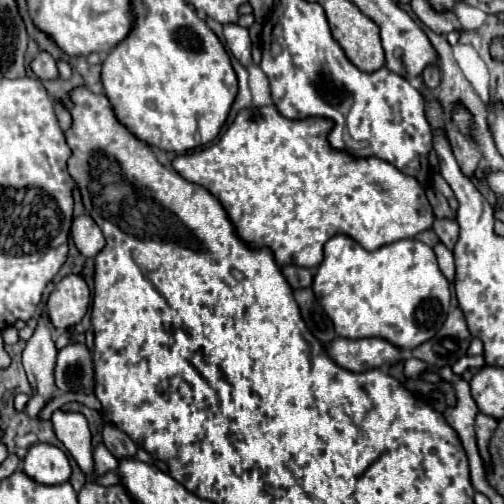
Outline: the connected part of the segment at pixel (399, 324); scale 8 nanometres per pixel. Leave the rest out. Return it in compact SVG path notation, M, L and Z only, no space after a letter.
M336 234L324 246L324 260L312 284L318 302L330 316L334 330L344 338L384 338L400 350L412 350L430 340L444 324L450 308L450 284L436 264L434 250L420 240L398 240L378 250L364 250L346 234Z

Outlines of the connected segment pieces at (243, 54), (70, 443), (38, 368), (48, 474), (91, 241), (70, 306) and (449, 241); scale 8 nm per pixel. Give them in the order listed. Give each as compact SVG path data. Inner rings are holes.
M226 24L224 26L224 40L226 40L226 46L228 50L232 52L232 56L244 66L248 68L252 64L252 42L250 42L250 36L248 36L248 30L238 26L238 24Z
M56 410L50 421L54 424L54 432L58 440L68 448L76 464L86 476L94 474L94 460L92 460L92 440L88 422L78 412L62 412Z
M46 310L40 314L38 324L30 340L26 342L26 348L22 352L22 366L26 370L26 376L30 380L30 386L34 390L34 396L30 398L25 412L30 417L38 416L44 404L50 400L54 388L54 360L56 360L56 346L52 340L52 330L48 324Z
M34 444L26 458L22 470L38 484L54 486L62 484L70 478L70 462L68 456L50 444Z
M86 214L74 218L74 222L72 222L72 240L74 240L76 248L88 258L94 258L106 244L100 226Z
M80 276L62 278L46 300L48 316L58 332L76 326L90 306L90 290Z
M436 220L432 224L432 230L436 232L436 236L440 238L440 242L448 250L454 250L454 246L458 242L458 224L456 224L456 220Z

